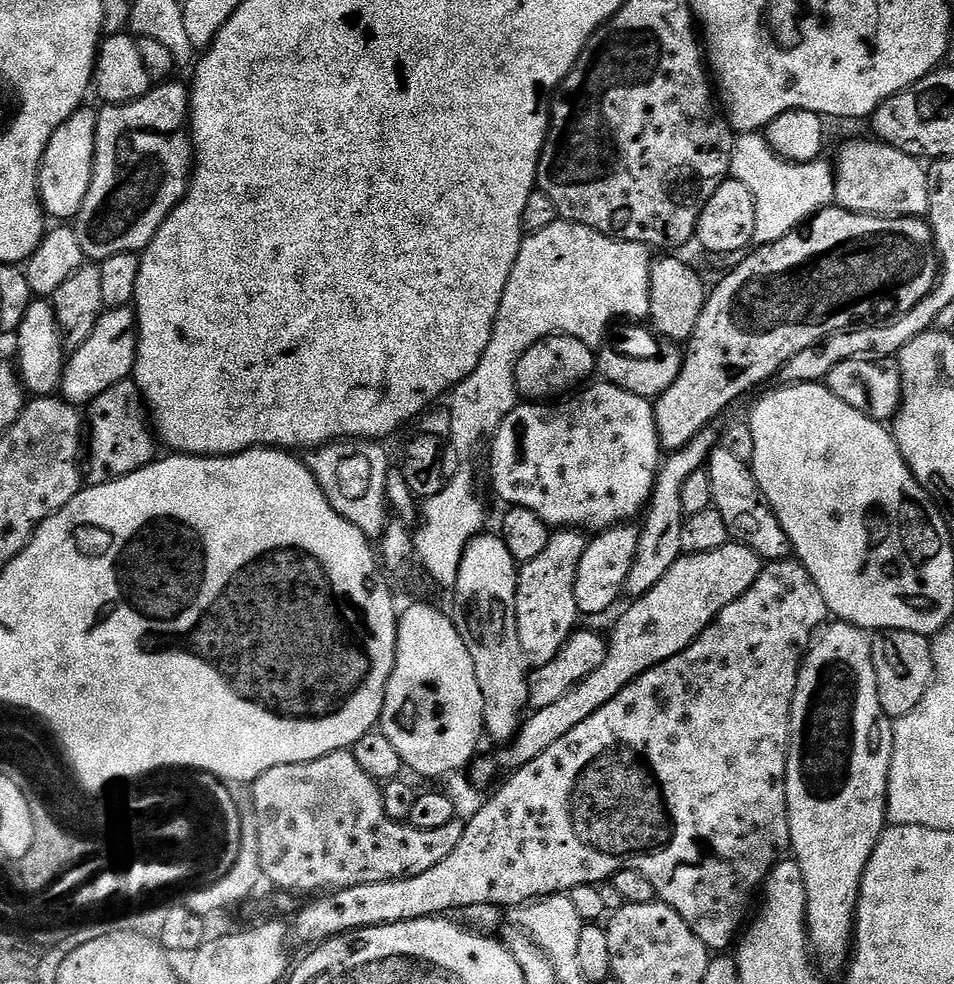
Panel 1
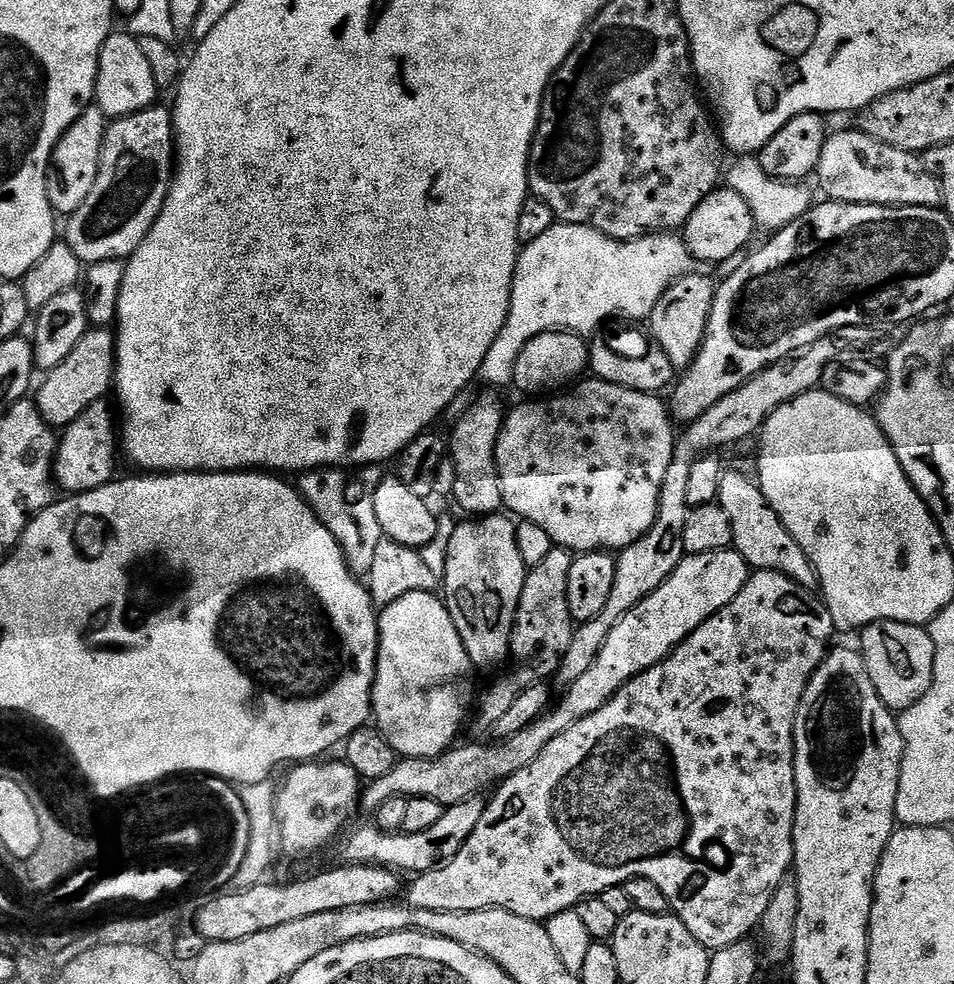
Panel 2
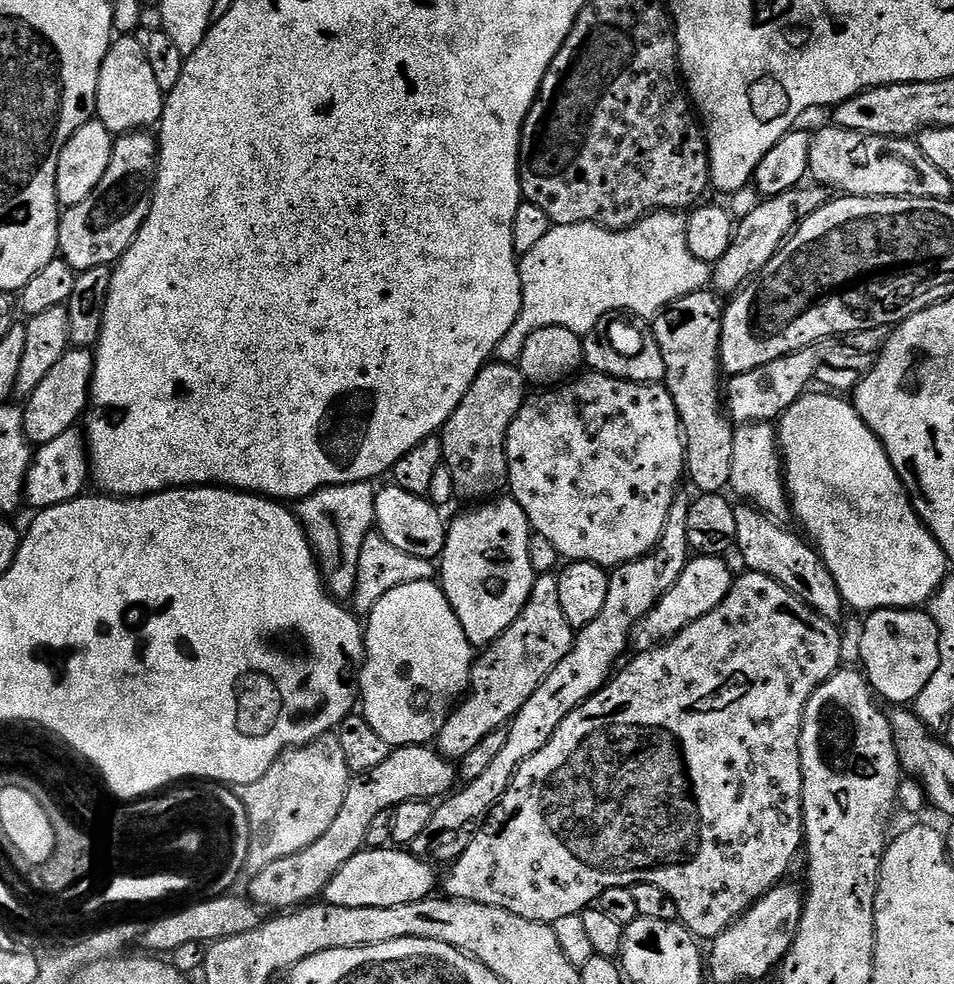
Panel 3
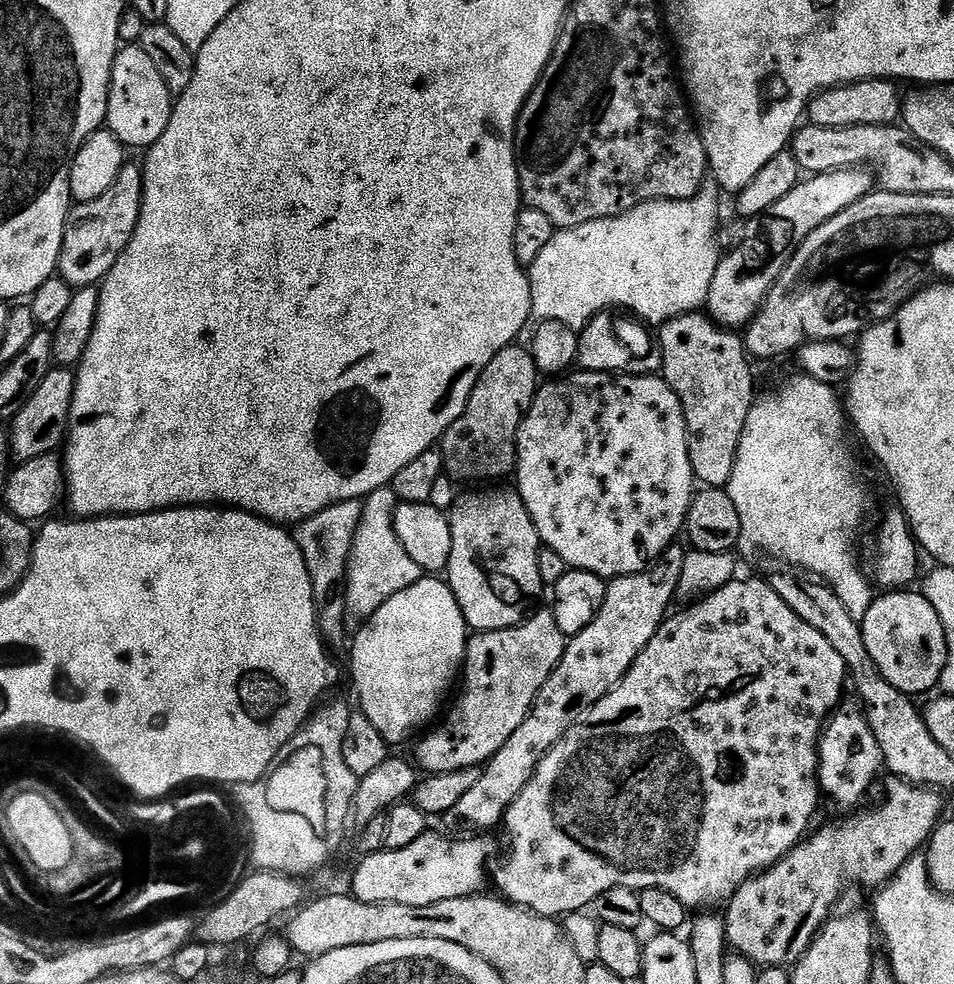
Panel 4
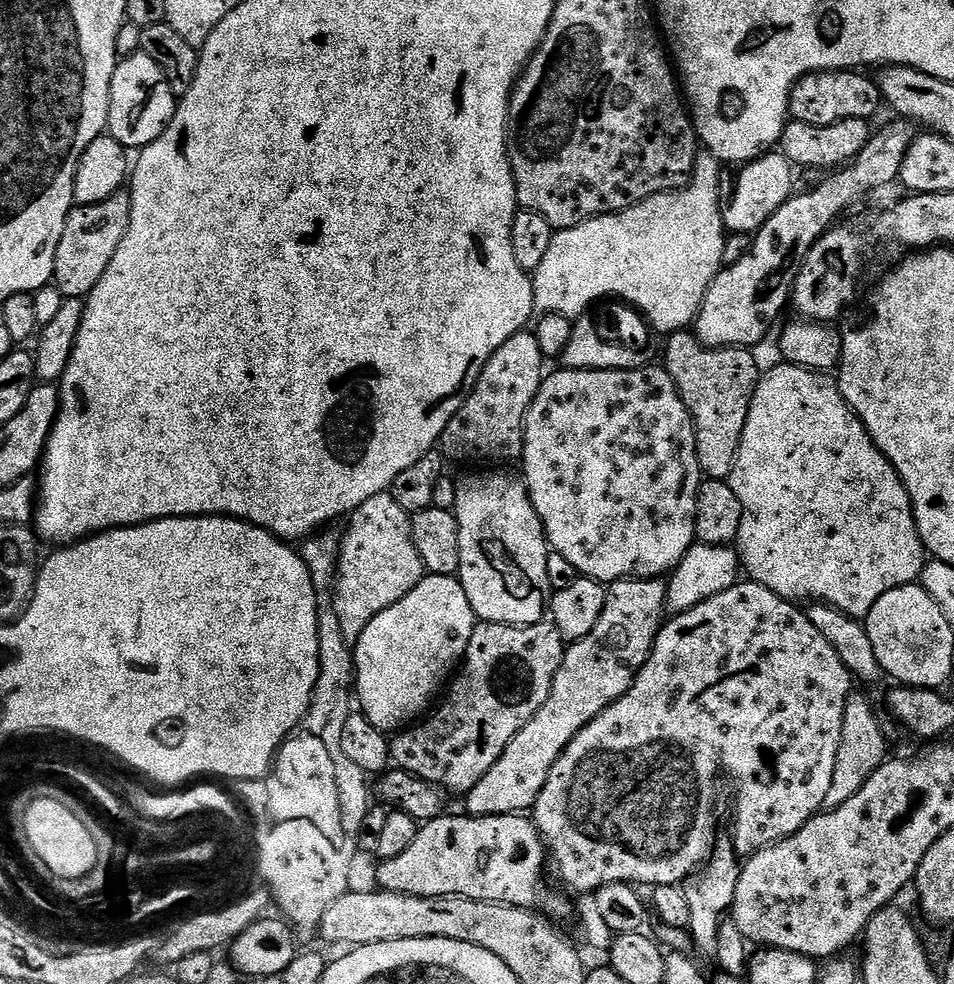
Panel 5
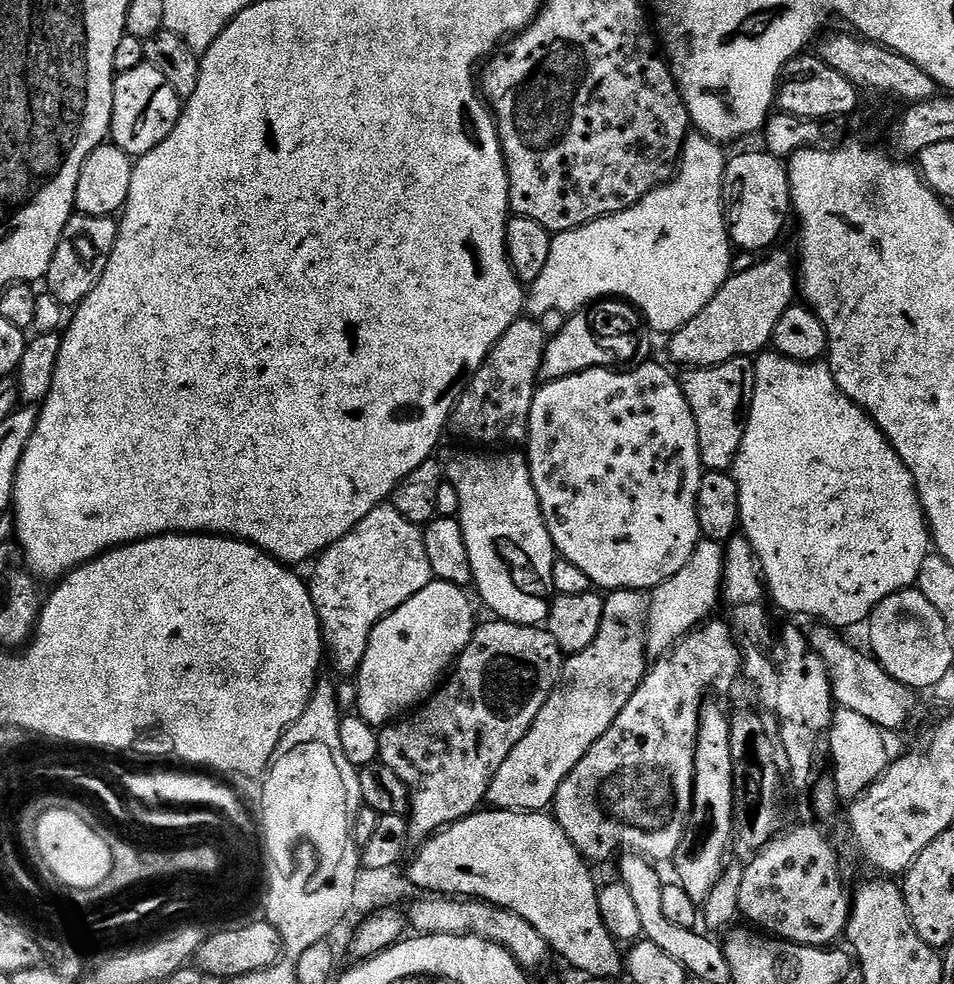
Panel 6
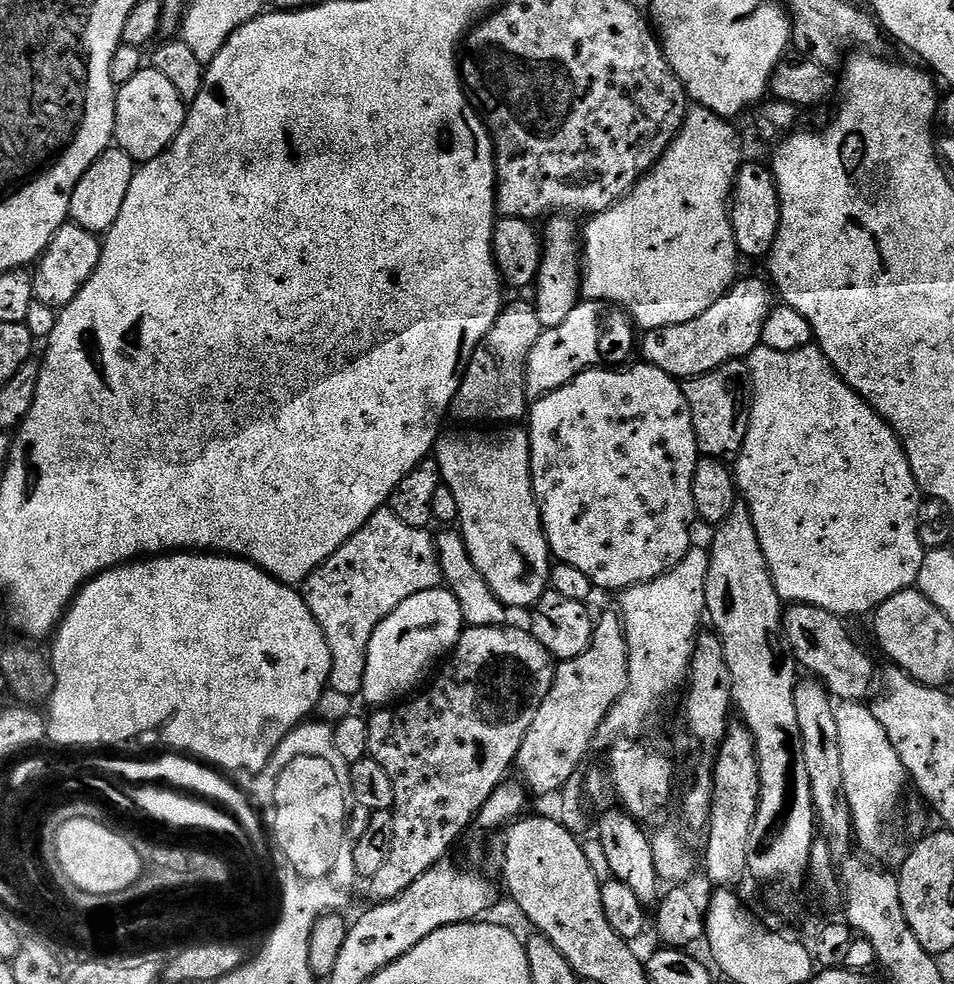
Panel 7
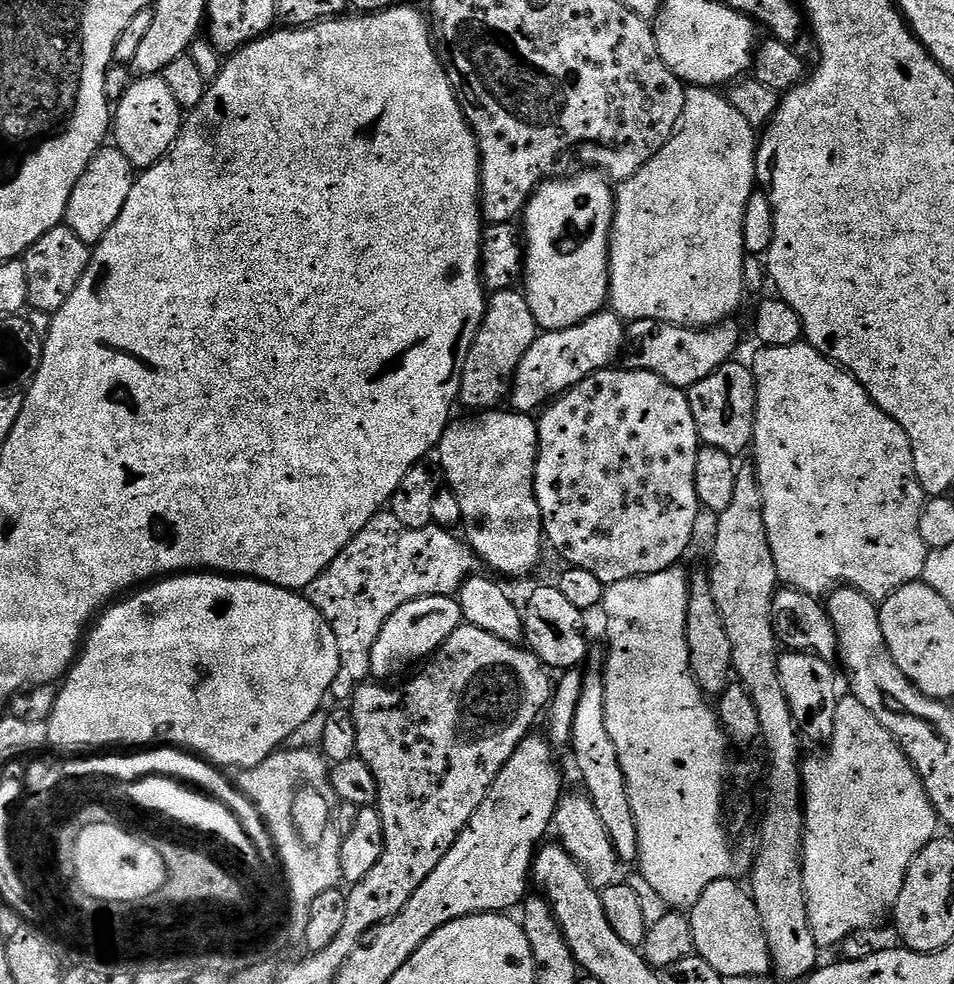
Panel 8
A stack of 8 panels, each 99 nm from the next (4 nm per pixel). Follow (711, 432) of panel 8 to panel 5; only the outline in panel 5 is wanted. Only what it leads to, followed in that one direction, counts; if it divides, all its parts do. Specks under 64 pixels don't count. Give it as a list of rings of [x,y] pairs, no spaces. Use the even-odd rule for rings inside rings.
[[[688,330],[673,332],[667,340],[668,345],[662,348],[662,367],[670,374],[677,394],[692,415],[700,471],[709,480],[728,480],[762,368],[756,365],[749,349],[706,348]]]

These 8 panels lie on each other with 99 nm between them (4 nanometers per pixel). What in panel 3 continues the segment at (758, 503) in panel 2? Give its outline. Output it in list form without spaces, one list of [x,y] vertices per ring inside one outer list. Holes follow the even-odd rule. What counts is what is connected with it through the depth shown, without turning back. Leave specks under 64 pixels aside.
[[[740,506],[734,514],[734,526],[736,527],[735,551],[740,551],[744,559],[744,568],[749,572],[766,574],[774,578],[790,594],[794,594],[806,606],[810,606],[822,618],[836,622],[839,616],[846,612],[846,605],[834,578],[828,567],[820,558],[820,553],[807,539],[795,536],[784,528],[779,528],[775,519],[769,518],[755,506]]]

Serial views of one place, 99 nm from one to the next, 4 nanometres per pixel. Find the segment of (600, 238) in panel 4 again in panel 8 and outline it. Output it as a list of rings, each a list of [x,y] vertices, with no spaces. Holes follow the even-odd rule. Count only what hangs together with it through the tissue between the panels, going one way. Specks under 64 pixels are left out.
[[[689,87],[684,93],[684,105],[682,106],[682,118],[680,125],[676,127],[676,133],[666,142],[666,146],[662,146],[662,150],[658,154],[654,154],[654,158],[650,158],[650,162],[646,162],[646,166],[642,166],[642,170],[638,170],[638,174],[631,176],[629,180],[623,181],[615,189],[616,197],[616,217],[612,220],[612,238],[608,245],[608,294],[610,297],[611,311],[615,312],[621,320],[631,322],[633,320],[657,320],[663,324],[676,324],[680,328],[694,328],[697,330],[707,330],[722,325],[740,308],[740,303],[744,300],[744,260],[746,261],[746,253],[744,243],[742,242],[742,222],[746,214],[746,206],[750,202],[752,193],[757,191],[758,181],[756,178],[756,149],[758,147],[757,129],[750,126],[750,122],[746,122],[746,118],[742,118],[742,114],[738,114],[738,110],[734,110],[734,106],[729,102],[727,95],[721,94],[716,88],[697,88]]]

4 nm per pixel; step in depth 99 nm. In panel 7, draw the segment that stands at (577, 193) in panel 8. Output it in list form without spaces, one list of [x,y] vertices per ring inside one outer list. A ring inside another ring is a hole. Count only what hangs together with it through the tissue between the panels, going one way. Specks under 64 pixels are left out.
[[[552,218],[548,229],[543,229],[544,257],[540,274],[534,285],[534,303],[541,329],[562,326],[562,322],[574,310],[582,296],[582,236],[575,219]]]

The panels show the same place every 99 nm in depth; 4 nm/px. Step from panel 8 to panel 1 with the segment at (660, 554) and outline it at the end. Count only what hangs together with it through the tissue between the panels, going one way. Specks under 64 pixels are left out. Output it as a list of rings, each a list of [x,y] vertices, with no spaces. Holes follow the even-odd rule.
[[[603,382],[589,383],[587,387],[577,391],[571,398],[564,398],[559,402],[521,403],[500,423],[499,428],[491,437],[490,448],[491,444],[492,484],[496,487],[497,494],[505,500],[505,505],[534,510],[534,514],[538,514],[538,518],[542,518],[542,522],[546,522],[556,530],[589,530],[588,528],[593,528],[591,531],[599,534],[606,528],[614,528],[618,524],[631,521],[635,512],[643,513],[647,509],[648,501],[651,500],[652,491],[656,485],[656,474],[660,471],[662,463],[660,435],[656,425],[656,409],[653,401],[642,398],[638,394],[630,394],[613,384]]]

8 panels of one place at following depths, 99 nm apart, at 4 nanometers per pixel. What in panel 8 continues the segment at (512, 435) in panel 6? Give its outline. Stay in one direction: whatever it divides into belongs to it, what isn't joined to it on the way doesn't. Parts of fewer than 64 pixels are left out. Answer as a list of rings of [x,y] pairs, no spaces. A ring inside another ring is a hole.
[[[507,288],[501,292],[491,293],[487,297],[486,307],[484,309],[484,320],[480,323],[478,334],[468,351],[468,357],[462,370],[462,382],[460,383],[460,394],[458,397],[461,405],[465,404],[468,410],[496,410],[501,407],[500,404],[509,399],[512,390],[512,377],[518,370],[518,362],[522,362],[522,354],[534,346],[538,329],[536,319],[528,305],[528,297],[523,291],[516,288]]]

